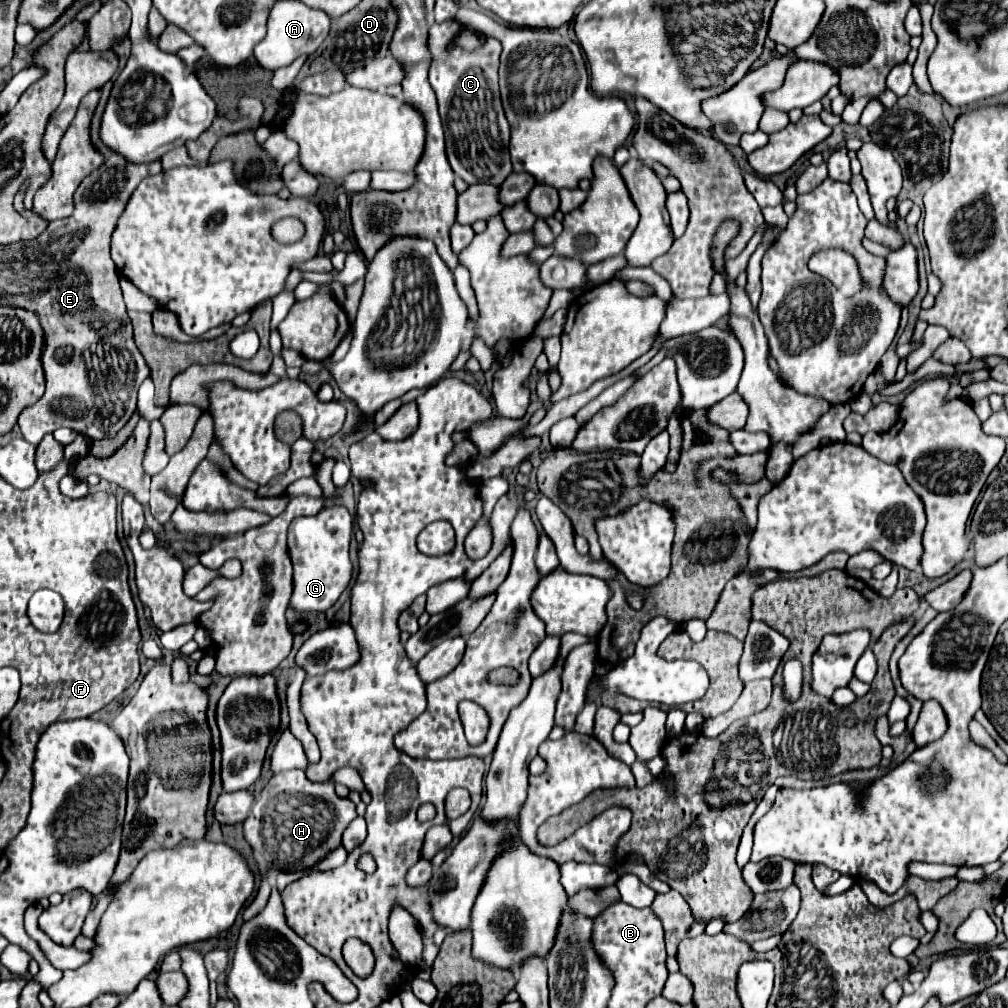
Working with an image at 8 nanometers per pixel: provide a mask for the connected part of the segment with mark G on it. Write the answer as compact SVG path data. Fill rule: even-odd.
M332 500L316 516L302 516L288 528L288 554L294 566L294 594L290 604L298 612L328 610L344 592L352 578L348 546L352 536L352 516L340 502Z

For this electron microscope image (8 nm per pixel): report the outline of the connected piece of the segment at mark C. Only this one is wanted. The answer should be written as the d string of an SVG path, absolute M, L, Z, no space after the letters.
M448 20L442 24L432 24L428 34L428 46L432 52L430 84L440 106L448 162L454 174L468 184L500 186L512 172L508 154L510 126L504 118L498 92L498 58L502 48L496 38L478 32L478 36L482 36L482 48L476 48L476 52L466 52L454 44L454 36L458 36L458 32L460 24L456 20Z

